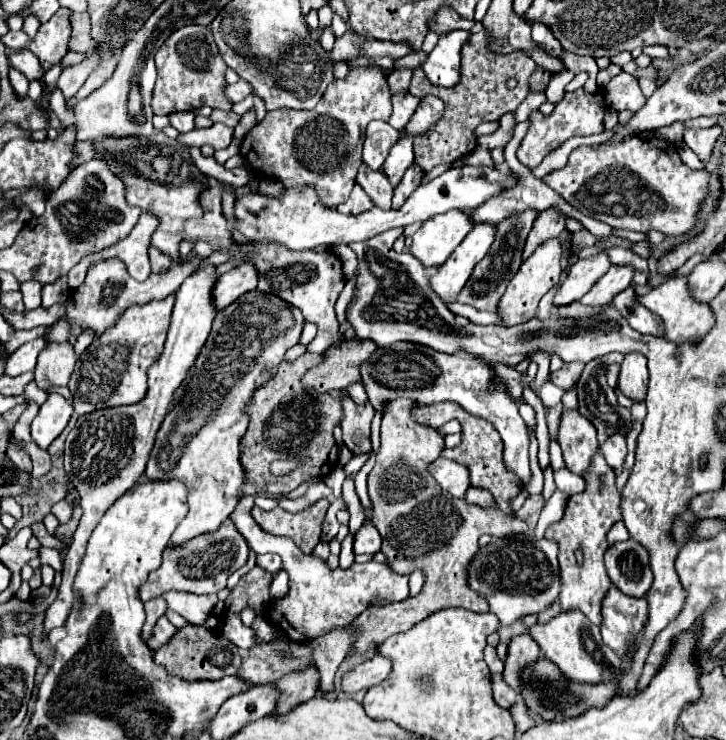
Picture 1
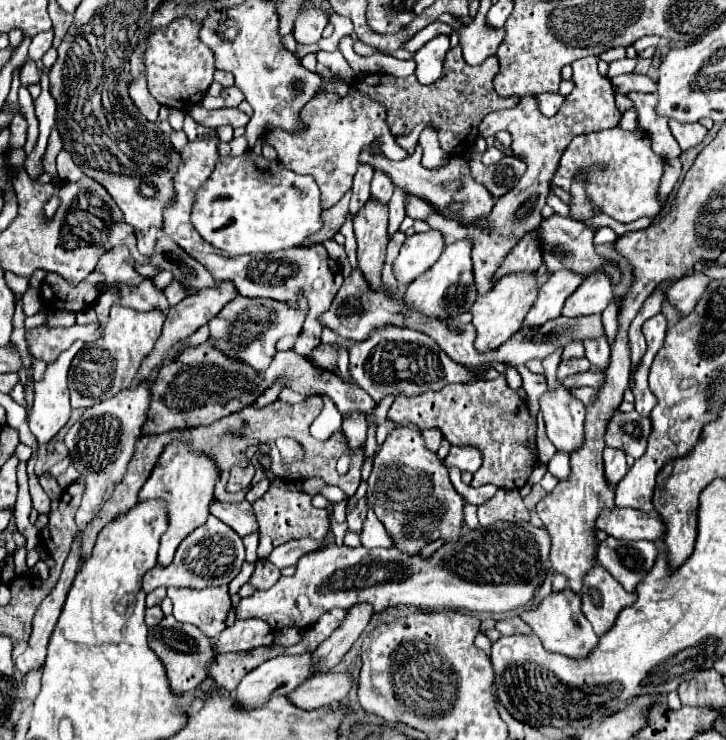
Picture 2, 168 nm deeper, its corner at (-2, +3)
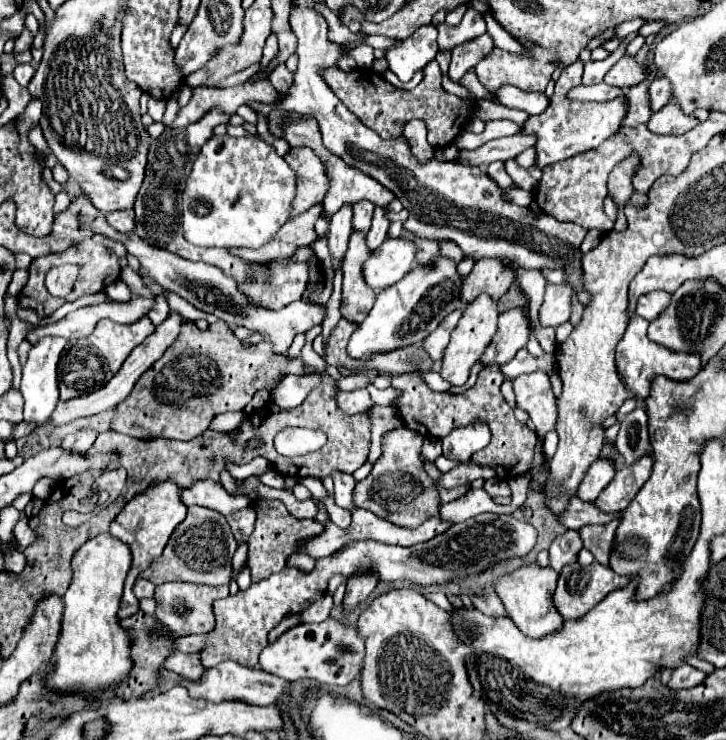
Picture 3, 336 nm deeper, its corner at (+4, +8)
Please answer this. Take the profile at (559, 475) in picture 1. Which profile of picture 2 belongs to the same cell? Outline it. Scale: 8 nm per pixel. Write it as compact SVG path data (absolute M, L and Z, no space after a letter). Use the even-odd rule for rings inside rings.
M556 452L556 456L548 462L548 470L552 476L556 476L558 480L568 478L570 474L570 466L568 466L568 454L566 452Z

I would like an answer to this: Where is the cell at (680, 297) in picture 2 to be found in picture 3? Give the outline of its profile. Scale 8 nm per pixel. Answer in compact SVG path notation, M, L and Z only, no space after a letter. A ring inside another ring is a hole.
M654 291L654 293L646 293L642 297L638 297L636 303L636 315L644 317L646 321L652 321L654 317L658 317L666 305L670 303L670 293L666 291Z

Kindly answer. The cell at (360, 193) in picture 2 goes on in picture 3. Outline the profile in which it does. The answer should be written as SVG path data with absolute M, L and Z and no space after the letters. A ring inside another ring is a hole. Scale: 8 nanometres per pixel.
M346 203L338 213L330 219L330 231L328 231L328 249L332 255L332 267L334 271L342 263L348 247L348 239L352 233L352 205Z

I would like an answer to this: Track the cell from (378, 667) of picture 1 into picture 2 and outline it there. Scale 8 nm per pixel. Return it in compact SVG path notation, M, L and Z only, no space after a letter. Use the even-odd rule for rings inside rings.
M350 670L316 674L308 678L304 684L300 684L288 698L304 710L336 706L340 700L348 696L352 684L354 676Z

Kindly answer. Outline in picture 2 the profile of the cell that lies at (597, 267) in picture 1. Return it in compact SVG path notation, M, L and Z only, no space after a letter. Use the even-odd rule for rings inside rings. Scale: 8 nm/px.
M558 270L556 274L550 274L542 284L538 300L530 308L524 326L542 326L552 318L558 318L564 302L568 300L568 294L572 294L572 290L576 290L584 278L586 276L582 274L570 274L570 270Z

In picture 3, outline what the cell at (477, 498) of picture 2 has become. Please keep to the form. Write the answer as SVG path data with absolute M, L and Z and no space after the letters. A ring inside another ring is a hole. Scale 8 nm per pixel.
M426 437L424 445L422 445L422 455L430 461L434 461L438 455L442 455L442 445L438 437Z

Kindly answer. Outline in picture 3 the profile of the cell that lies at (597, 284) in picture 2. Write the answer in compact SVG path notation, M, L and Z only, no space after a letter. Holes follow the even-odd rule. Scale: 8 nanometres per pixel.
M546 285L544 303L538 311L538 321L542 327L558 327L570 319L570 299L576 293L570 285Z

